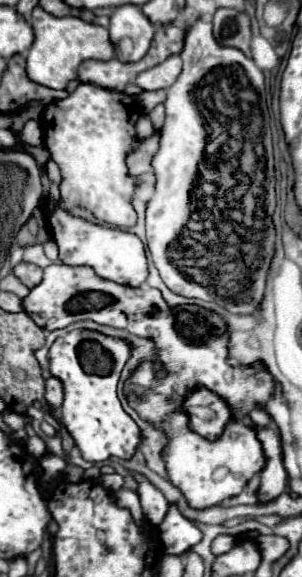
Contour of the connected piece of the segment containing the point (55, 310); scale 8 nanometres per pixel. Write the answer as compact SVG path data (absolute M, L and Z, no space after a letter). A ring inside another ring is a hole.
M67 264L47 266L43 282L29 292L23 300L23 308L43 330L61 330L79 320L93 320L155 342L155 356L165 368L165 378L155 374L153 362L141 362L123 384L123 394L143 420L165 432L167 444L161 458L165 460L167 476L171 484L183 492L191 508L211 508L225 498L241 494L245 484L265 468L265 454L257 430L255 426L245 424L245 418L251 410L265 408L275 390L275 380L261 360L247 366L227 364L229 334L225 320L217 312L197 304L185 304L171 310L157 288L147 284L143 284L143 288L115 284L97 276L91 266ZM199 388L211 390L231 408L231 420L215 440L207 440L193 432L189 428L187 412L181 410L187 394ZM137 402L141 402L141 406L137 406Z

